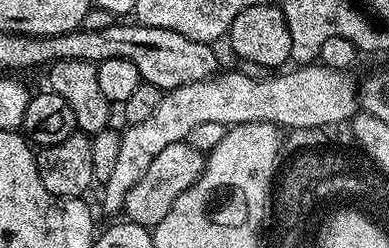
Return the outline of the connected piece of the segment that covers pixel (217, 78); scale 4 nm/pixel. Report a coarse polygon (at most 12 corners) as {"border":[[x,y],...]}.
{"border":[[237,69],[168,90],[122,133],[103,207],[202,123],[321,131],[353,109],[348,72]]}

